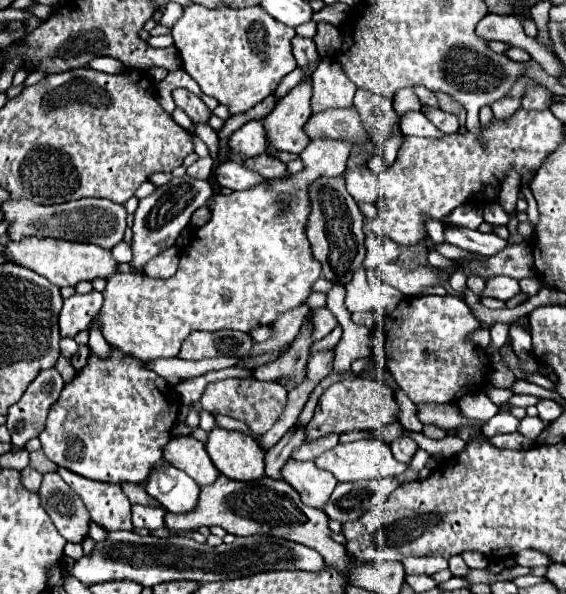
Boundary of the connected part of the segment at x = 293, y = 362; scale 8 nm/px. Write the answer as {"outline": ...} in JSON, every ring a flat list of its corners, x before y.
{"outline":[[310,313,306,315,306,319,304,319,304,323,300,327,300,333,292,341,290,349,282,357,252,369,254,379,272,381,274,377,290,377,296,383,300,383,304,379,306,363,308,363,308,357,310,357,310,347,314,343,312,341,312,325,310,325,308,319,310,319]]}

